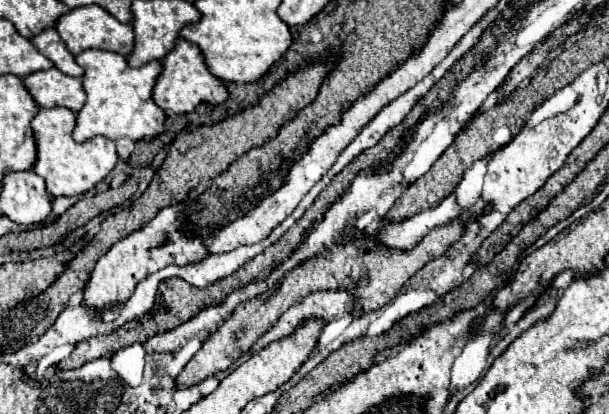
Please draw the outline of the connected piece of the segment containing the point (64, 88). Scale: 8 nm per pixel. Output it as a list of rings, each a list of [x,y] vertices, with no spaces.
[[[56,67],[30,73],[22,79],[22,83],[40,107],[62,105],[78,113],[80,105],[84,105],[84,89],[80,89],[80,79],[68,77]]]

